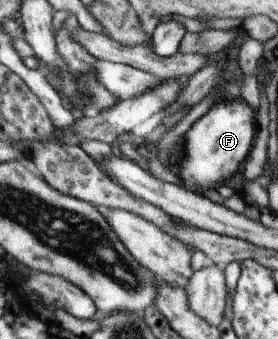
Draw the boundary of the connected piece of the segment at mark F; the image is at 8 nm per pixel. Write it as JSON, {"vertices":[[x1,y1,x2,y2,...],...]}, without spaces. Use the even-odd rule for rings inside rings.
{"vertices":[[240,96,211,106,208,112,183,134,187,144,178,175,181,179,180,184,200,194,207,190,216,190,225,180,241,172,251,149,255,147,256,116,253,108,250,109,249,104]]}

